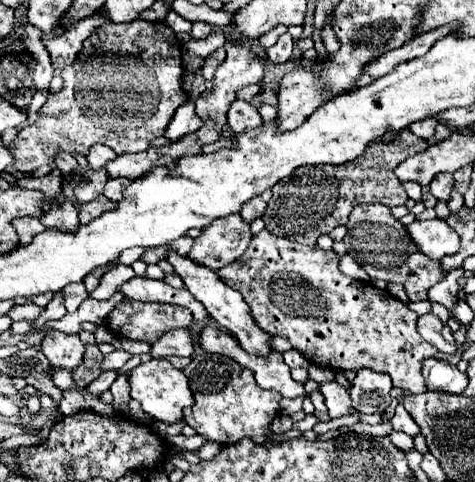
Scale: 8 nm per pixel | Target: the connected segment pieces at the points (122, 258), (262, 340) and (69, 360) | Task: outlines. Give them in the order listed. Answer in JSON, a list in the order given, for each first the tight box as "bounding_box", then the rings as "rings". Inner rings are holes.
[{"bounding_box":[112,247,152,268],"rings":[[[133,247],[126,249],[121,253],[118,258],[117,264],[113,264],[112,268],[116,265],[131,265],[133,262],[139,260],[144,252],[152,248]]]},{"bounding_box":[167,249,271,355],"rings":[[[167,249],[167,261],[173,265],[175,273],[181,275],[181,279],[183,279],[185,287],[191,291],[191,295],[193,295],[197,301],[201,301],[201,303],[205,305],[209,317],[215,319],[221,327],[229,329],[229,331],[237,337],[237,341],[245,347],[245,351],[255,353],[255,355],[267,355],[267,353],[271,351],[271,347],[269,347],[269,339],[271,339],[271,337],[269,337],[265,331],[261,331],[261,329],[257,327],[257,323],[251,319],[249,307],[247,307],[247,303],[243,301],[243,297],[241,297],[239,291],[235,291],[235,289],[231,289],[227,283],[223,283],[223,281],[219,279],[219,275],[217,275],[213,269],[195,263],[195,261],[189,259],[187,255],[179,255],[175,249]]]},{"bounding_box":[41,331,83,371],"rings":[[[47,331],[45,339],[41,341],[41,351],[49,359],[51,367],[63,367],[67,371],[73,371],[81,359],[83,359],[83,343],[79,341],[79,335],[73,333],[61,333],[61,331]]]}]

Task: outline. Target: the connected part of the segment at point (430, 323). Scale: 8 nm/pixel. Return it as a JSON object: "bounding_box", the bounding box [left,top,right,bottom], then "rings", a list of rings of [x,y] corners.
{"bounding_box":[419,313,457,353],"rings":[[[427,313],[427,315],[421,315],[419,317],[419,333],[425,341],[429,341],[433,347],[437,347],[439,351],[445,351],[445,353],[455,353],[457,347],[455,345],[449,345],[443,337],[441,337],[441,329],[443,329],[443,321],[439,317],[435,317],[433,313]]]}

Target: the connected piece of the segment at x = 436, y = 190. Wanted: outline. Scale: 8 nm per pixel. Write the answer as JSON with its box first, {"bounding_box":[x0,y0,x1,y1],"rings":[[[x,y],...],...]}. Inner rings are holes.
{"bounding_box":[429,173,455,201],"rings":[[[439,173],[433,183],[429,185],[431,193],[435,195],[435,199],[441,199],[441,201],[449,201],[449,195],[451,195],[451,187],[453,187],[455,179],[451,173]]]}

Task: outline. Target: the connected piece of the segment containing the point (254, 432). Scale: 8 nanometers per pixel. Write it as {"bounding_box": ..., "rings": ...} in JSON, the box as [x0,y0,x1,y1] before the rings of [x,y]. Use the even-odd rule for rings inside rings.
{"bounding_box":[183,355,281,445],"rings":[[[197,355],[183,369],[189,387],[195,397],[195,405],[183,411],[187,425],[191,425],[205,439],[219,441],[221,445],[237,443],[243,437],[253,439],[255,443],[265,443],[269,433],[269,423],[279,413],[281,395],[257,387],[255,375],[249,369],[237,367],[239,363],[221,357],[221,355]]]}

